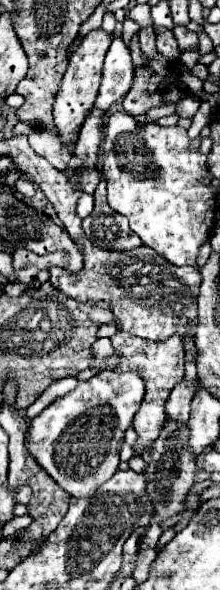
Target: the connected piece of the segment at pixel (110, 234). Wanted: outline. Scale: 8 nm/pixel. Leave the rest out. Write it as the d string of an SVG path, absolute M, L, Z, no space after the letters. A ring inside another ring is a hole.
M100 180L94 192L94 210L82 220L86 238L104 250L132 250L142 246L140 238L128 228L128 218L110 210L106 202L106 180Z

